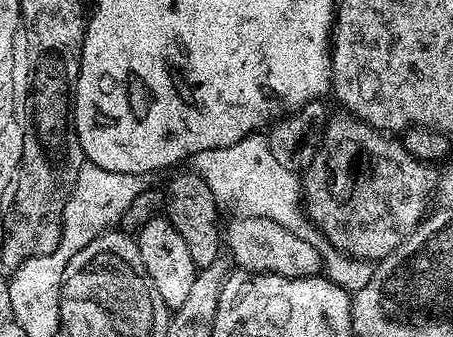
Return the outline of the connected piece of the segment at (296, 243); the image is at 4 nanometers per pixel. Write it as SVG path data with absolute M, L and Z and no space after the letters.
M239 214L239 219L234 219L224 227L224 243L234 254L233 262L239 268L246 271L265 271L267 275L284 275L293 279L307 279L309 275L318 275L322 271L322 257L317 247L308 245L304 237L296 237L296 233L288 233L284 225L276 225L276 221L270 221L268 217Z

